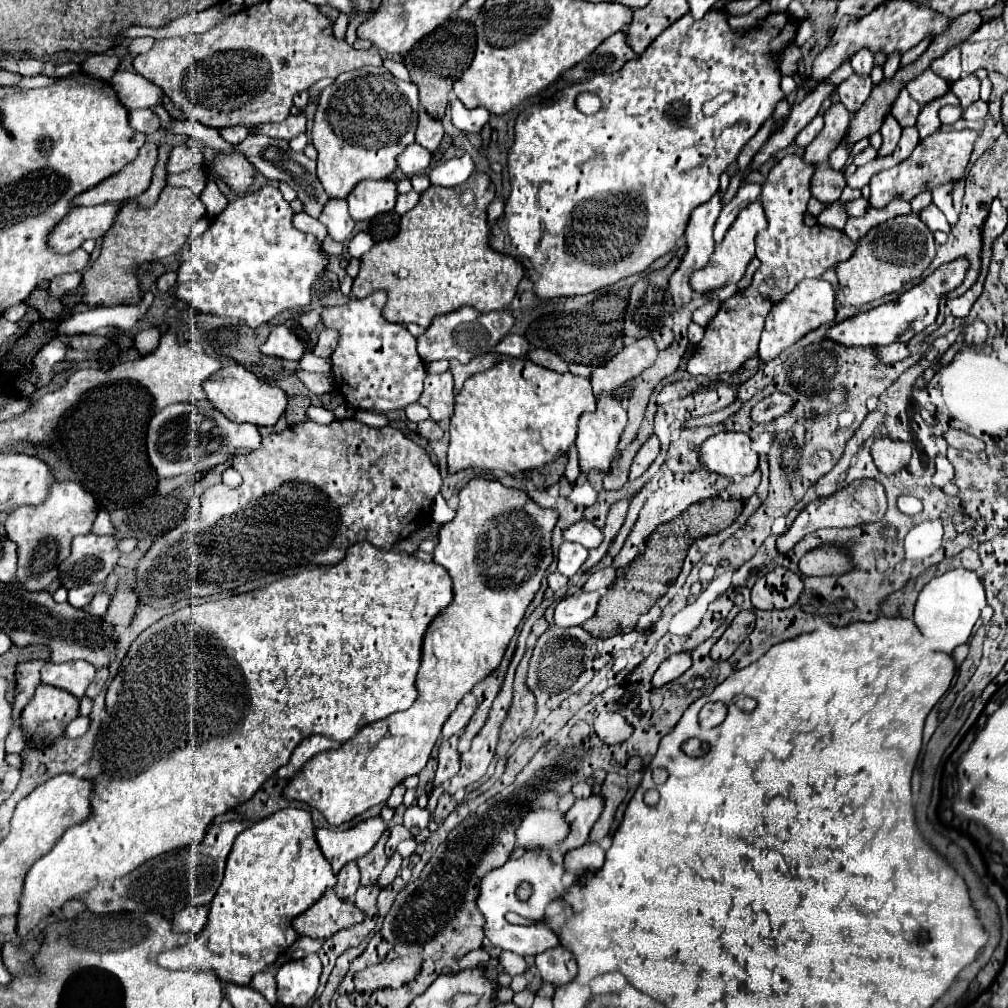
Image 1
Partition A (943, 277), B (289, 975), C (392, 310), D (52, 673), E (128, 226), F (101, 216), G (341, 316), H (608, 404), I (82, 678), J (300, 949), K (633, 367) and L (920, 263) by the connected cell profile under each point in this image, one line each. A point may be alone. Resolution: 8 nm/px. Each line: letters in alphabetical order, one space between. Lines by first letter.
A
B
C
D I
E
F
G
H
J
K
L

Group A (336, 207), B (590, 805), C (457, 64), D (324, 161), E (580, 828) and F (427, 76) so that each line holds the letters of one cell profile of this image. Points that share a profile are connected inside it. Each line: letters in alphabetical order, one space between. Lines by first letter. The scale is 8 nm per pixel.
A
B E
C F
D

